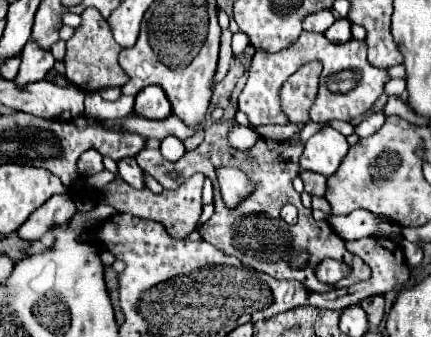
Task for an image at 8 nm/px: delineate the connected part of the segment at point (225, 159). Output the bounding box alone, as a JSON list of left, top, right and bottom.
[136,120,370,294]

